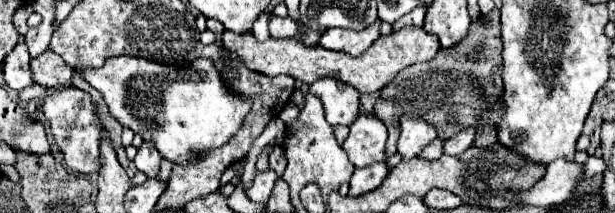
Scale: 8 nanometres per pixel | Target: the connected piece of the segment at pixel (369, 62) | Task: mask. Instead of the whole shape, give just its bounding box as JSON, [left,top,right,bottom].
[222,27,440,93]

